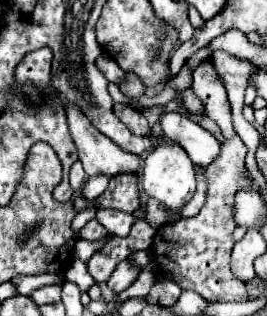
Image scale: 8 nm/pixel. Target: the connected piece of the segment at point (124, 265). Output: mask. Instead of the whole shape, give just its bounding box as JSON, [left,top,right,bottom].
[108,261,138,293]

